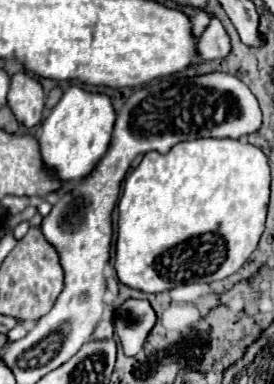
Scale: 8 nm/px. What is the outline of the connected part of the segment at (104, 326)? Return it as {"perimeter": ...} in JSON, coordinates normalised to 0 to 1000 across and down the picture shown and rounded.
{"perimeter":[[[365,833],[350,859],[343,859],[343,880],[358,880],[358,885],[416,880],[416,844],[409,844],[409,833]]]}

